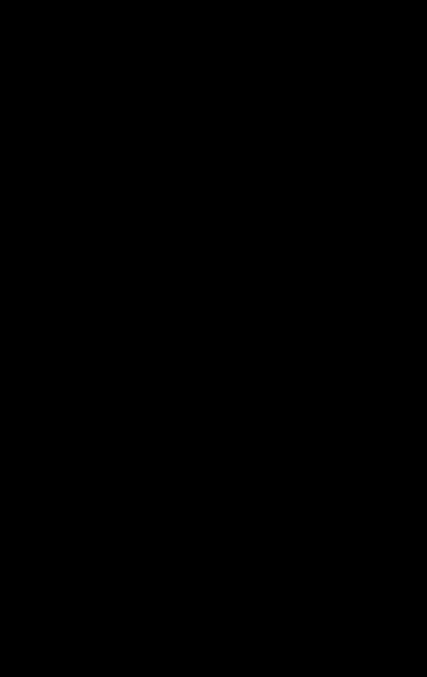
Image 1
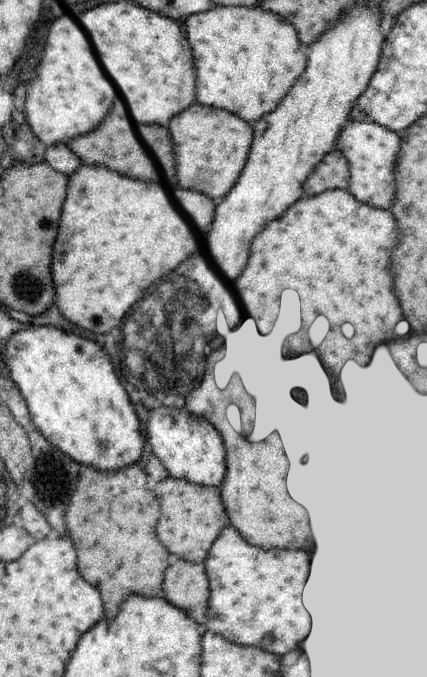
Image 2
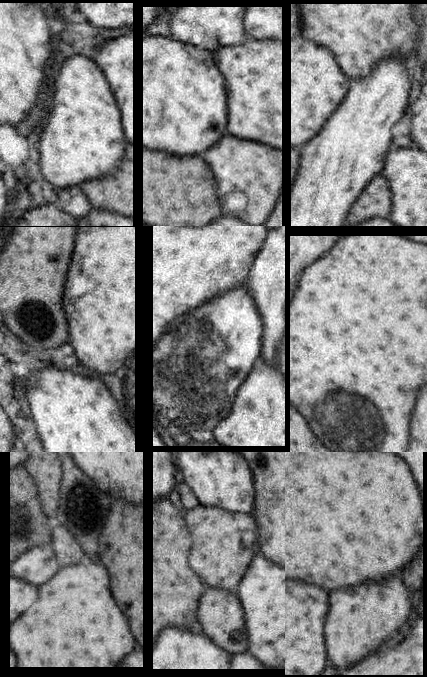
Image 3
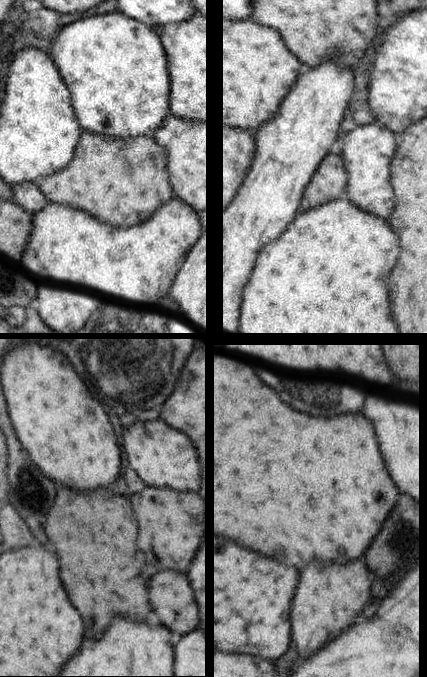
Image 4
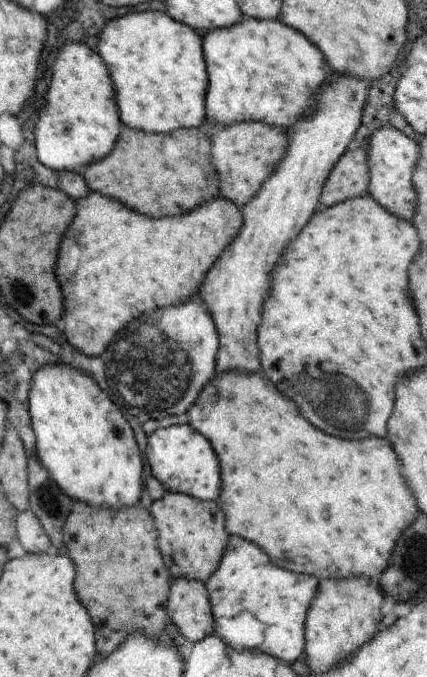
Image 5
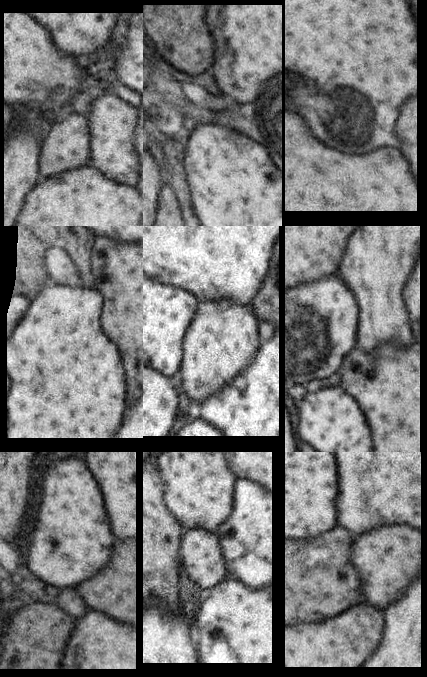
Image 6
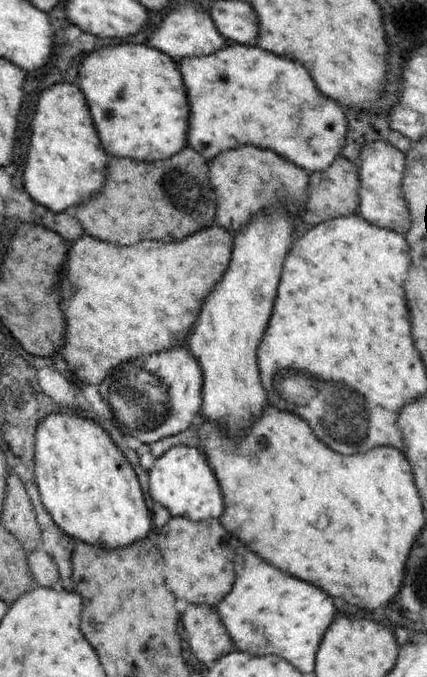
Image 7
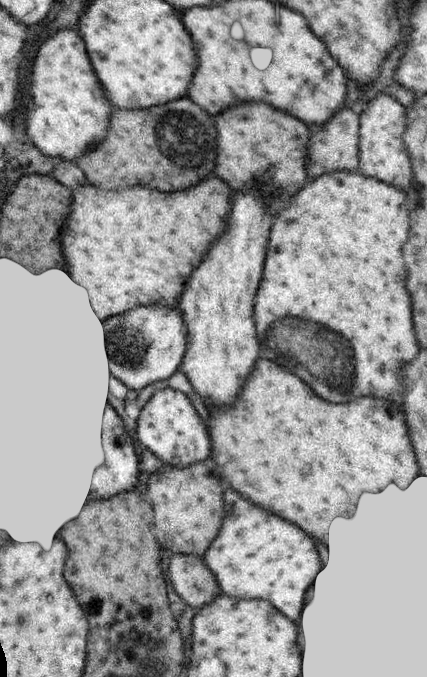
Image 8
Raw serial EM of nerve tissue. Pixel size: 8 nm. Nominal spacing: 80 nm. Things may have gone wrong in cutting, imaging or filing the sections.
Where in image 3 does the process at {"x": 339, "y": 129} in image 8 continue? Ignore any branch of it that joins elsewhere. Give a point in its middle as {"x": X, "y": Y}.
{"x": 376, "y": 201}

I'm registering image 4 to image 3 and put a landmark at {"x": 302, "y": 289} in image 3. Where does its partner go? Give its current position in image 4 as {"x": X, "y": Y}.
{"x": 254, "y": 264}

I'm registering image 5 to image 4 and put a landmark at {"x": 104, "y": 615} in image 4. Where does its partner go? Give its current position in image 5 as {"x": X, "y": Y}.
{"x": 118, "y": 618}

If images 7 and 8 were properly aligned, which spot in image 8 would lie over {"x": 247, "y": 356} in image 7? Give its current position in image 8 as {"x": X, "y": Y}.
{"x": 235, "y": 303}

